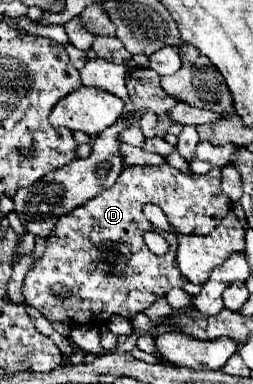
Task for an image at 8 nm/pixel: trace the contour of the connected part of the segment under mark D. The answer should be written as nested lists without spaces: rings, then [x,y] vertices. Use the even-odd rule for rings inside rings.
[[[169,164],[125,168],[123,174],[117,178],[117,182],[109,190],[89,200],[85,206],[77,206],[77,210],[63,214],[57,220],[53,234],[47,238],[45,254],[37,260],[35,268],[27,272],[25,276],[25,284],[23,284],[25,304],[35,306],[51,324],[63,324],[69,328],[79,322],[85,322],[87,314],[95,322],[107,322],[113,314],[133,318],[137,312],[153,304],[157,298],[165,296],[167,290],[187,284],[187,278],[175,268],[177,236],[179,234],[209,234],[221,222],[221,218],[229,212],[229,208],[231,208],[231,202],[221,192],[221,170],[209,170],[209,174],[197,176],[197,174],[183,174]],[[145,204],[157,204],[165,212],[173,228],[171,232],[161,232],[161,236],[169,242],[169,252],[163,258],[149,252],[147,244],[143,242],[143,232],[153,228],[151,222],[143,216]],[[55,284],[61,284],[63,288],[67,288],[69,292],[67,298],[53,294]]]

